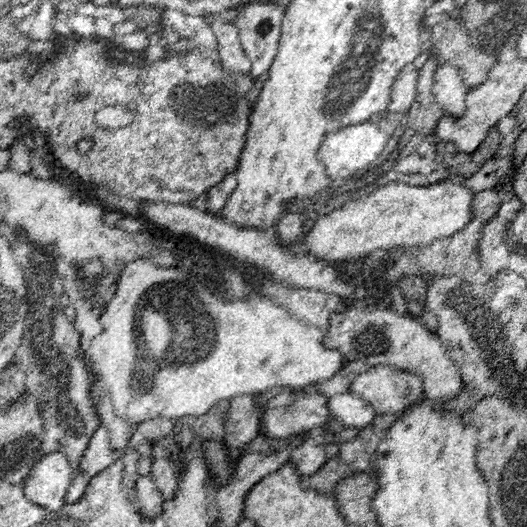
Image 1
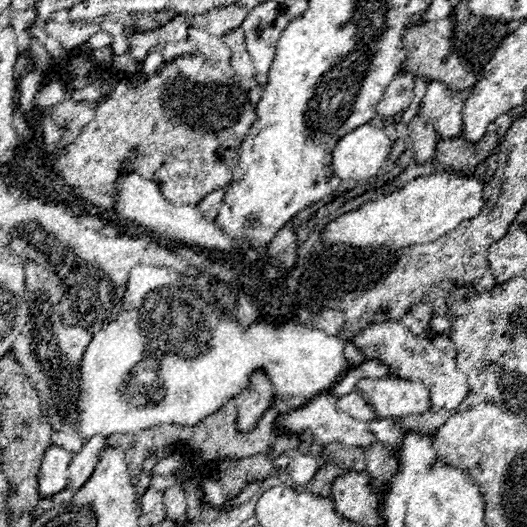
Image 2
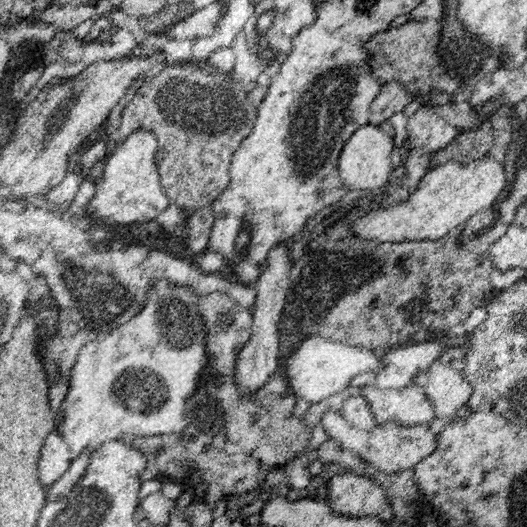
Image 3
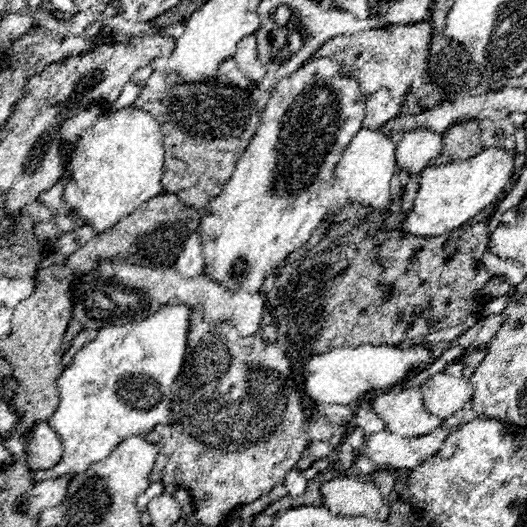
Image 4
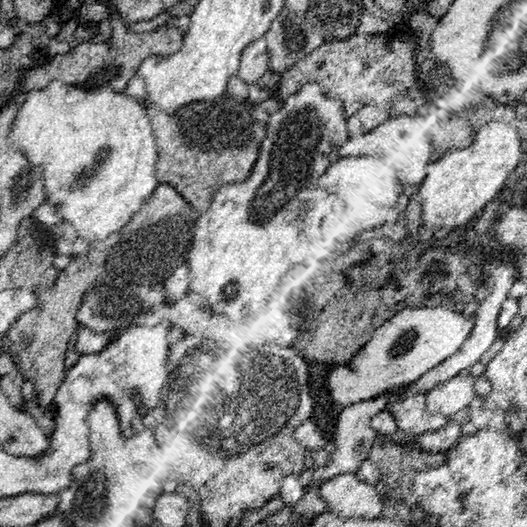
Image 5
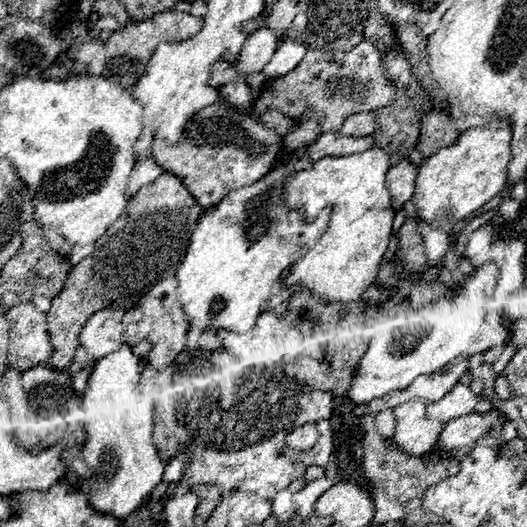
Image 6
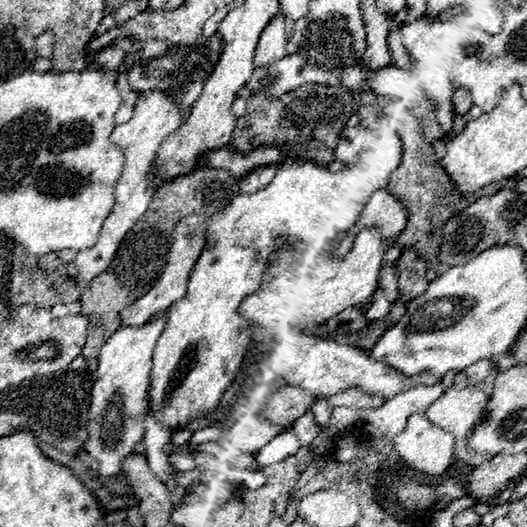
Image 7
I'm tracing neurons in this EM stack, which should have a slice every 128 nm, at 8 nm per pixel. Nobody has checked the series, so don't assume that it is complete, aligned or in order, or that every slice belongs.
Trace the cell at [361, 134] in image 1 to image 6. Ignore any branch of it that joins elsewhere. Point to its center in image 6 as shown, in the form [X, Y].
[347, 260]

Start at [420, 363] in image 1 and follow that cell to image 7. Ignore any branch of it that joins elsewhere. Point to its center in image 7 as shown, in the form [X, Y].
[460, 409]

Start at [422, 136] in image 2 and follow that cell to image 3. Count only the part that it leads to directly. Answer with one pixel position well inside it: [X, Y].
[418, 164]

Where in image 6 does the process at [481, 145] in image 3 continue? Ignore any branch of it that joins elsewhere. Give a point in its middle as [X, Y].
[438, 131]

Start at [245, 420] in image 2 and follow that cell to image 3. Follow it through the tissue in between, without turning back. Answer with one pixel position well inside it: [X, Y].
[259, 359]

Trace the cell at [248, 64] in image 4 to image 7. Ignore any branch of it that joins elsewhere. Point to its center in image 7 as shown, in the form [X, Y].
[272, 43]

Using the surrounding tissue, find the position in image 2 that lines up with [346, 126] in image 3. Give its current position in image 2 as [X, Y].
[346, 126]

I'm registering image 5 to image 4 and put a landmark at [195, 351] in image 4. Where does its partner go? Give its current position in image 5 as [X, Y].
[192, 356]

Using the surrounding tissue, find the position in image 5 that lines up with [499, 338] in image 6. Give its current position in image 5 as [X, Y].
[498, 335]

